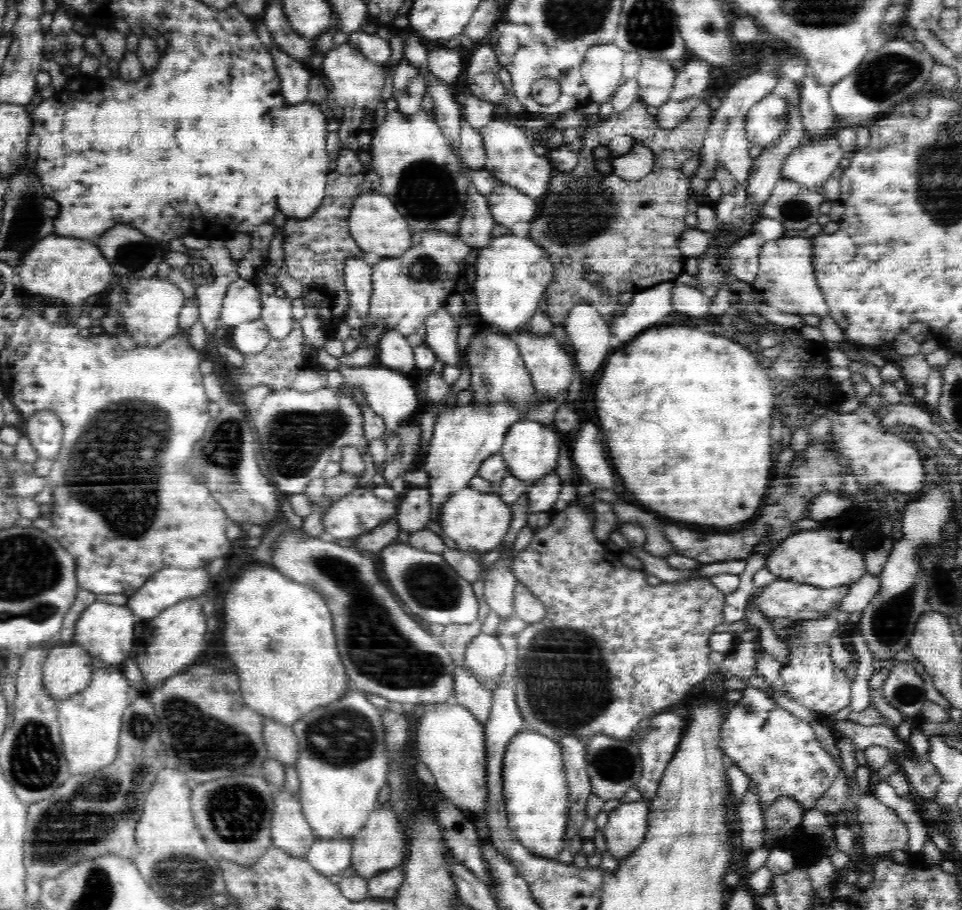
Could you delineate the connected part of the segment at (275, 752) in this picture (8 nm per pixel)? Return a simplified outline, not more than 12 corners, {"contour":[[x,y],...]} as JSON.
{"contour":[[265,718],[263,738],[269,758],[285,766],[299,760],[291,726]]}

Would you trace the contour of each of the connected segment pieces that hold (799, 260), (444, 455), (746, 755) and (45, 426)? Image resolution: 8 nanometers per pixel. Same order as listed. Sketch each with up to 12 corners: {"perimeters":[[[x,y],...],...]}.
{"perimeters":[[[816,232],[760,246],[753,287],[779,311],[829,314]],[[438,410],[425,458],[430,520],[530,410]],[[742,690],[722,749],[766,810],[806,810],[838,766],[812,724]],[[58,413],[30,416],[26,434],[40,458],[60,452],[63,423]]]}

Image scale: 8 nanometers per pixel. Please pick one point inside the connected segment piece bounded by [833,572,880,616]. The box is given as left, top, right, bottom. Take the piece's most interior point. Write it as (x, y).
(861, 593)

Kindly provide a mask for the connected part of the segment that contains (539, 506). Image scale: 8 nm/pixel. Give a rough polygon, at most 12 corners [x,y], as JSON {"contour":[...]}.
{"contour":[[557,474],[533,481],[526,492],[534,514],[553,511],[565,487]]}

